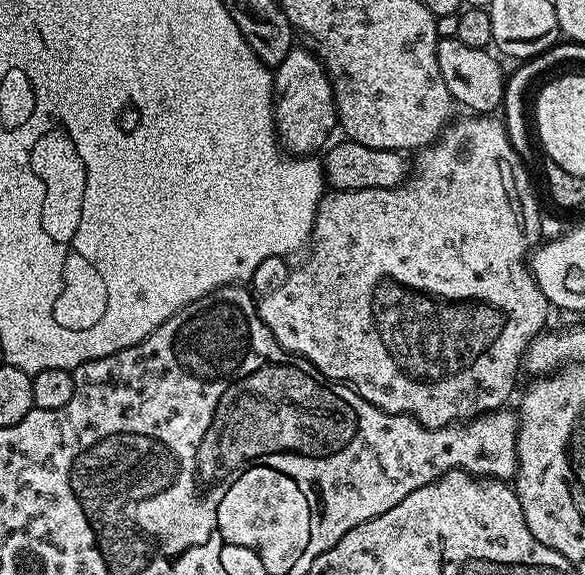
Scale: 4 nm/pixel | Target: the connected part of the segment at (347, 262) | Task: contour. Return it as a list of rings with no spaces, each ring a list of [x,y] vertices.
[[[465,115],[462,121],[454,120],[445,126],[445,132],[433,142],[432,145],[426,145],[424,149],[416,154],[417,157],[411,161],[411,176],[404,183],[395,189],[347,189],[344,191],[333,191],[322,197],[315,223],[313,224],[313,235],[311,244],[308,246],[309,253],[309,273],[293,273],[278,289],[273,289],[265,298],[257,301],[257,313],[267,323],[273,338],[287,350],[288,353],[294,353],[297,357],[307,359],[323,376],[330,377],[332,381],[340,381],[351,386],[358,395],[367,399],[375,407],[379,407],[388,413],[407,413],[419,423],[423,423],[429,429],[442,429],[445,425],[456,425],[464,423],[474,417],[480,417],[482,413],[492,413],[494,409],[500,409],[506,404],[505,401],[513,393],[513,384],[517,381],[517,372],[520,374],[523,369],[525,353],[529,350],[529,344],[537,338],[537,334],[546,328],[545,320],[551,314],[549,300],[539,291],[539,283],[533,278],[530,266],[527,264],[527,258],[537,248],[541,237],[541,205],[537,202],[537,193],[533,190],[533,181],[529,178],[529,173],[525,170],[525,165],[521,162],[521,157],[517,154],[517,149],[513,146],[513,141],[509,138],[509,133],[504,124],[493,115]]]

